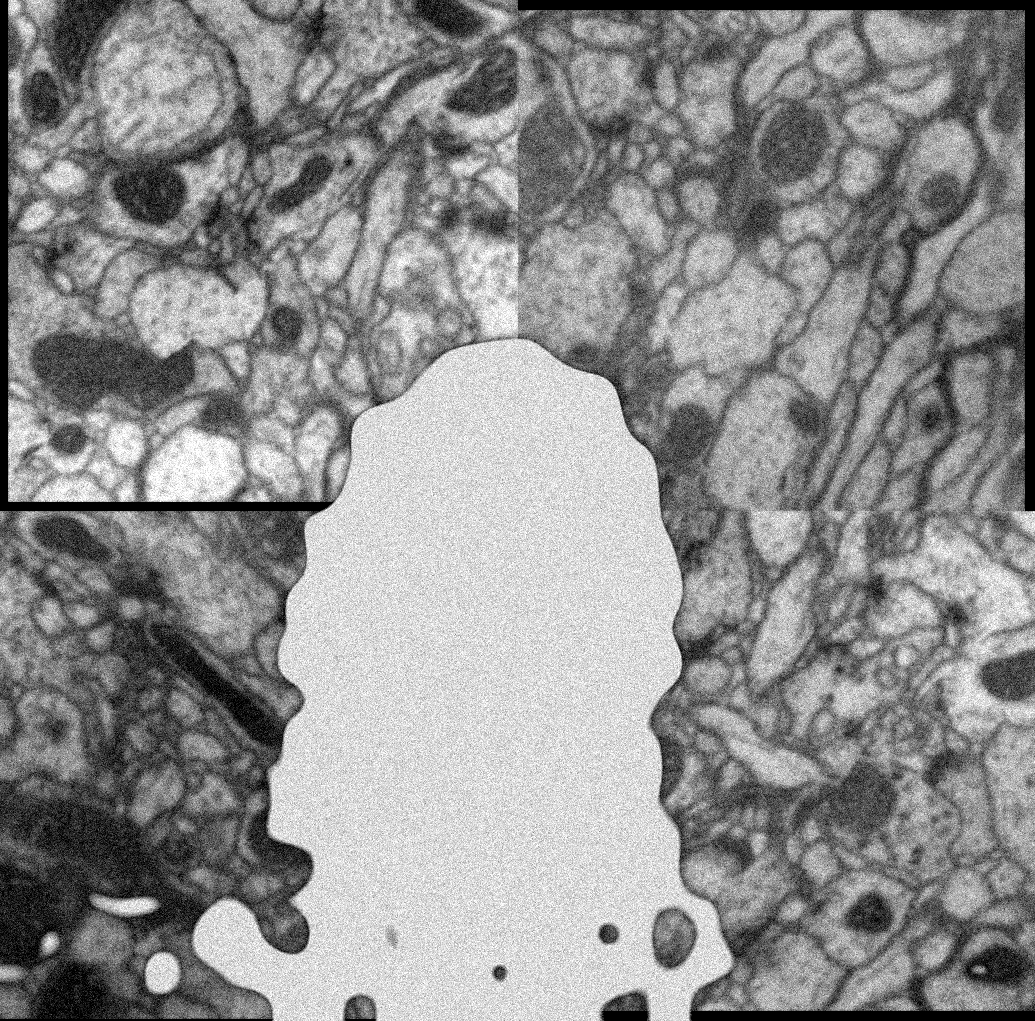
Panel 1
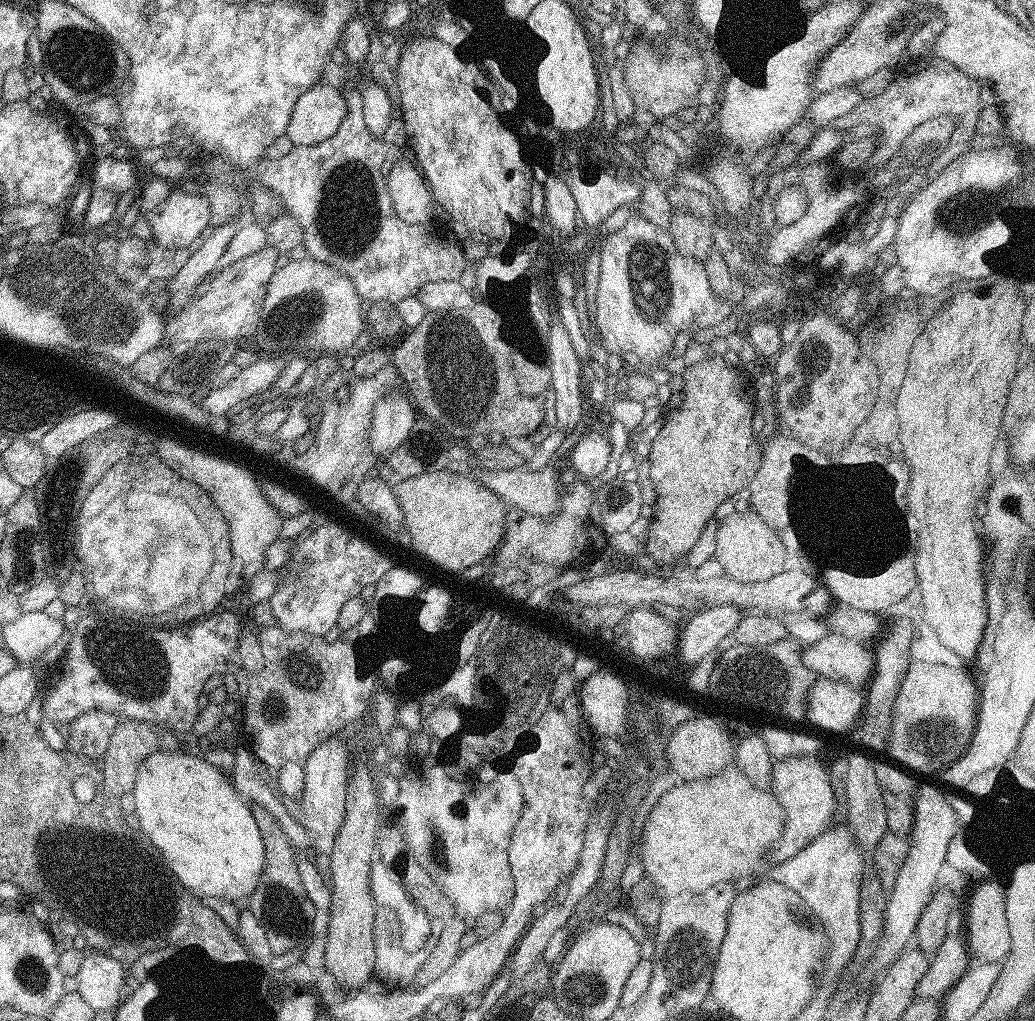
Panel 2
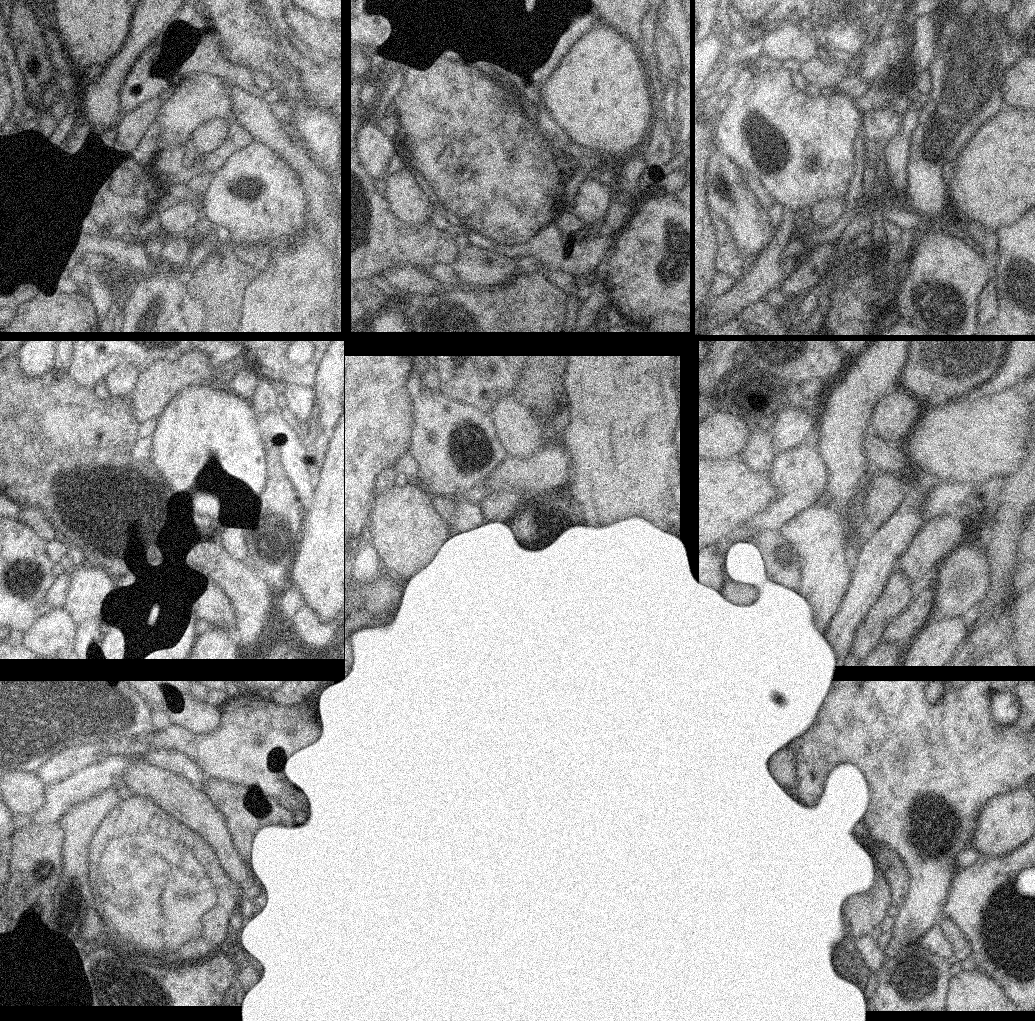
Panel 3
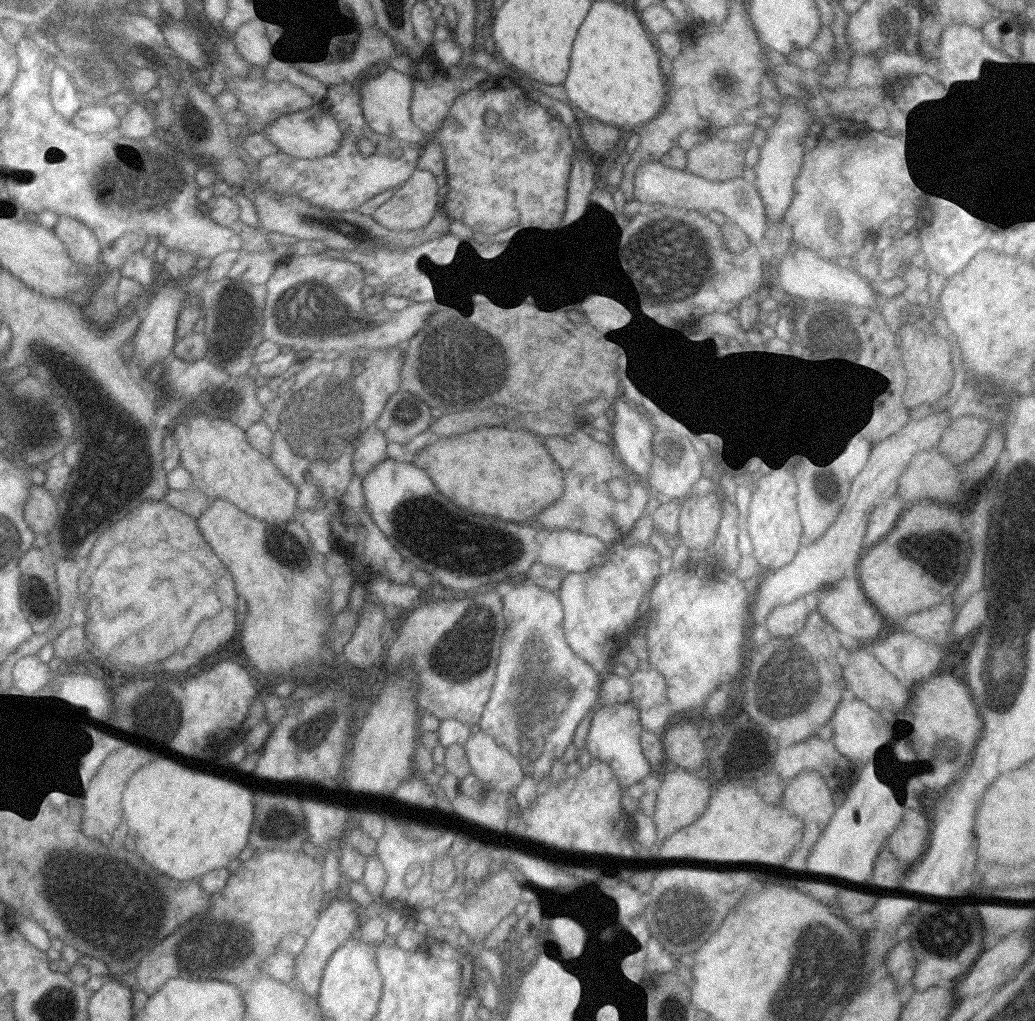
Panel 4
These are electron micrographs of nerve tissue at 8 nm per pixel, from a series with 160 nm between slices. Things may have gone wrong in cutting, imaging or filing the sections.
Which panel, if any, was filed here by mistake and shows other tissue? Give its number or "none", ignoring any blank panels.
none

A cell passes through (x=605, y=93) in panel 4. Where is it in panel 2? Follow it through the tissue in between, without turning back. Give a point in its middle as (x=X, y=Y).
(x=553, y=68)

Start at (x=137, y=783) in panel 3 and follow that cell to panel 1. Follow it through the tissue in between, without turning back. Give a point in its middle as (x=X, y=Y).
(x=268, y=54)

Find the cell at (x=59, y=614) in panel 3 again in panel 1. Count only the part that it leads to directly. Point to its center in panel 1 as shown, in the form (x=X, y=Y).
(x=109, y=474)

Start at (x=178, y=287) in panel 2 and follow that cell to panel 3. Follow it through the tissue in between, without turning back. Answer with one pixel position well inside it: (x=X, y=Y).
(x=865, y=742)

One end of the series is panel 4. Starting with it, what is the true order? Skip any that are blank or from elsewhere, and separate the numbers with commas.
4, 1, 2, 3

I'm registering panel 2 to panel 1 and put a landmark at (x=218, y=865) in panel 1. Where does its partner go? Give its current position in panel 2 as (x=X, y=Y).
(x=225, y=377)

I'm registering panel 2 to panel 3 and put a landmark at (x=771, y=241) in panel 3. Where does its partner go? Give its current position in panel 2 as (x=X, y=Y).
(x=432, y=943)

